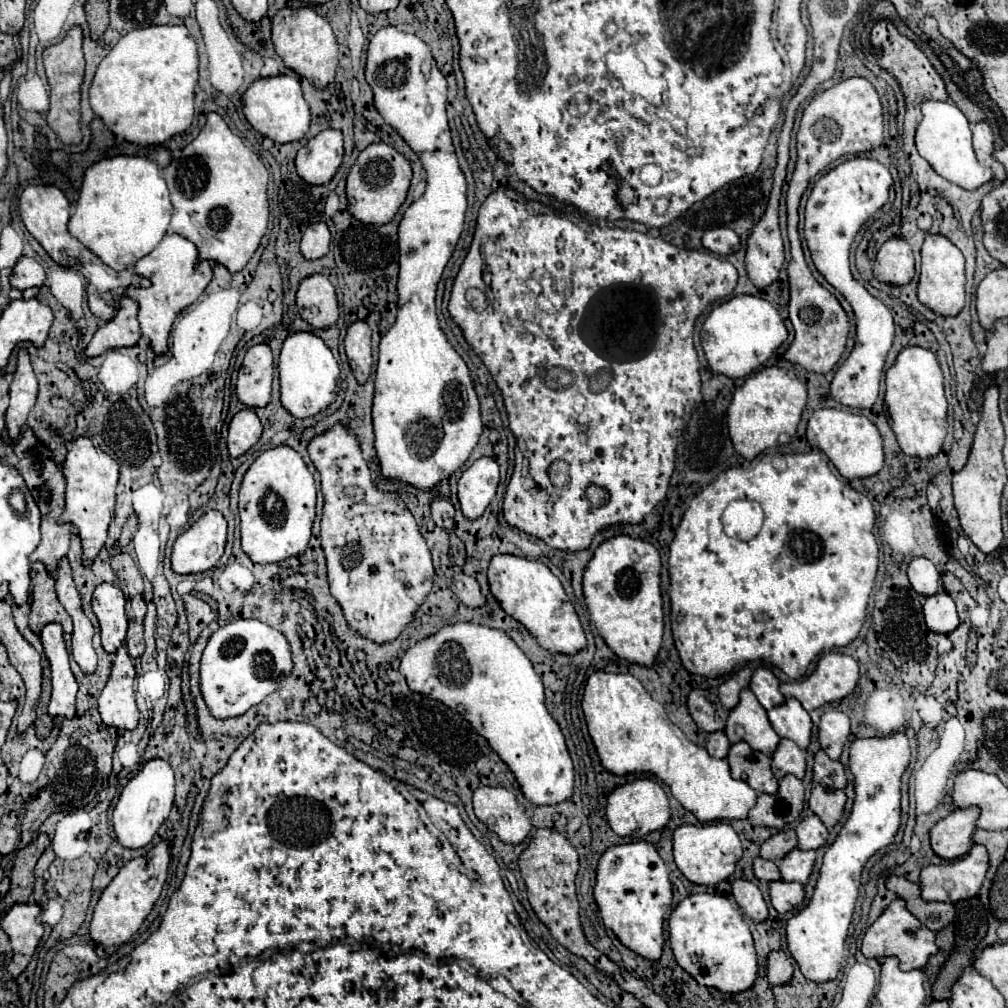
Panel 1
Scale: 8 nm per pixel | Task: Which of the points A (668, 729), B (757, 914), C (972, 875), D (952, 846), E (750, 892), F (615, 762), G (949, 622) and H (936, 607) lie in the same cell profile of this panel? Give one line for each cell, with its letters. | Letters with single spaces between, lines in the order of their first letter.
A F
B E
C
D
G H

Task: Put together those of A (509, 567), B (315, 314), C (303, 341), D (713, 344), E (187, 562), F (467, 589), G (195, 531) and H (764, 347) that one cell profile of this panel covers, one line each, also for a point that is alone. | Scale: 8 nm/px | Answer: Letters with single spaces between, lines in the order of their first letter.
A
B
C
D H
E G
F

